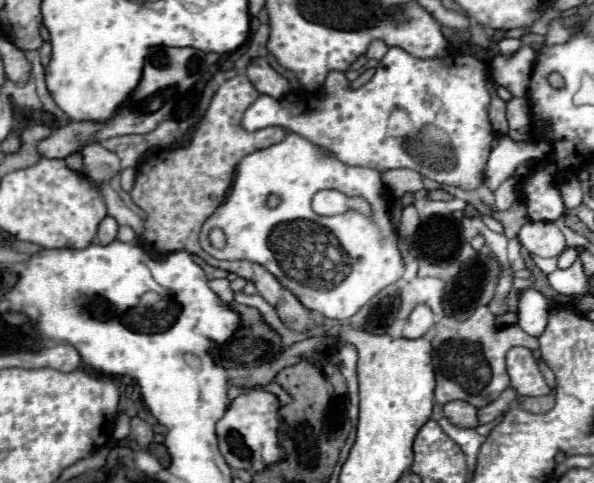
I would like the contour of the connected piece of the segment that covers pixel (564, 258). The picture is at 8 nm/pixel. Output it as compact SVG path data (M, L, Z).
M566 248L560 256L558 256L558 268L568 268L572 266L572 262L578 258L578 250L576 248Z

